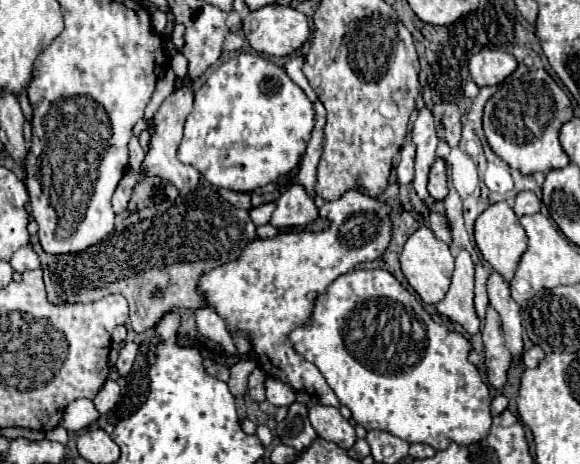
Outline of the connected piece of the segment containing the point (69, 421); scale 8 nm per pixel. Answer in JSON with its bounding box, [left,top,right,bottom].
[61,399,99,431]

